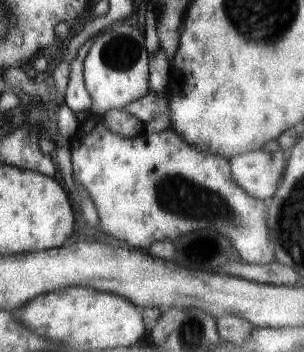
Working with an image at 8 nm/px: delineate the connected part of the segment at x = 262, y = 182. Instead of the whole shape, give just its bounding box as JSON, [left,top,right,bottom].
[229,149,286,198]

